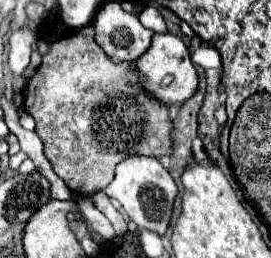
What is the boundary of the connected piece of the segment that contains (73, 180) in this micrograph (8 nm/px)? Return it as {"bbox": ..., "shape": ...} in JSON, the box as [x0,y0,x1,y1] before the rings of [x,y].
{"bbox":[24,26,172,196],"shape":[[[84,26],[80,32],[50,44],[48,54],[42,56],[40,68],[26,84],[24,110],[36,120],[36,134],[44,142],[44,154],[52,164],[52,170],[66,182],[72,192],[82,196],[94,196],[96,192],[106,190],[114,178],[116,164],[126,156],[144,154],[160,158],[172,152],[172,122],[168,118],[168,108],[158,106],[158,102],[152,98],[146,98],[146,92],[142,86],[138,86],[134,62],[114,62],[100,50],[100,46],[94,42],[92,26]]]}

